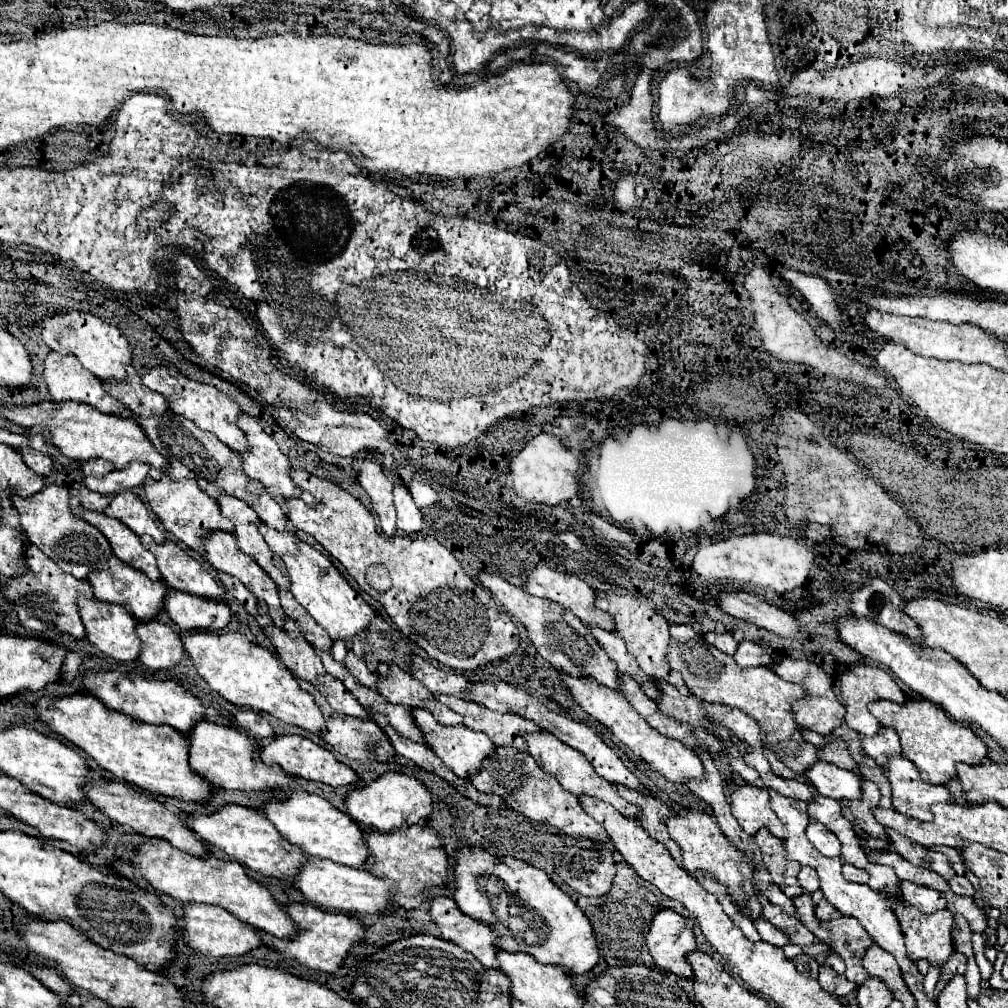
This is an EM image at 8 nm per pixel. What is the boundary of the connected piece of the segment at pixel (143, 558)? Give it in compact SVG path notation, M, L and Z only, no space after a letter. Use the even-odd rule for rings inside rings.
M82 507L76 509L76 515L86 519L88 523L92 523L94 527L98 527L108 537L112 551L120 561L144 571L152 581L162 581L154 555L140 543L138 535L132 535L132 531L128 531L128 527L124 527L124 523L120 523L118 519L112 519L108 515L96 513L96 511L82 509Z

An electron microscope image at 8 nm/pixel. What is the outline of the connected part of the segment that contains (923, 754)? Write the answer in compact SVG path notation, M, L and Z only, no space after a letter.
M926 699L906 701L904 705L892 701L874 701L868 705L868 709L884 727L896 729L902 743L902 755L918 767L920 777L926 783L944 785L958 777L956 763L964 761L970 765L980 765L988 757L988 747L972 733L970 727L964 727L964 723L956 723L940 705L934 705Z

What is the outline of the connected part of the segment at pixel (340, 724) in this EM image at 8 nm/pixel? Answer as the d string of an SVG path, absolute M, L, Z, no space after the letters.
M302 681L300 687L304 687L310 695L314 695L316 697L316 703L320 703L320 709L324 711L324 719L328 723L328 735L324 735L324 741L330 743L336 753L340 753L342 757L348 757L348 759L356 759L356 761L388 763L388 753L394 753L394 749L392 749L392 743L390 743L388 735L374 721L360 723L360 719L352 719L352 717L340 715L340 713L332 711L332 707L328 705L326 697L320 691L316 691L316 685Z

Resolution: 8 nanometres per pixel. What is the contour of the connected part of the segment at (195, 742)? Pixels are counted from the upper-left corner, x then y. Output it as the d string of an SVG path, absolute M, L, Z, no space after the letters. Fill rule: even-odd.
M200 721L186 733L190 741L190 767L208 779L216 787L226 789L244 789L244 791L258 791L258 789L288 789L292 777L288 777L280 767L262 763L258 755L258 741L248 737L244 731L236 731L234 727L216 725L212 721Z

